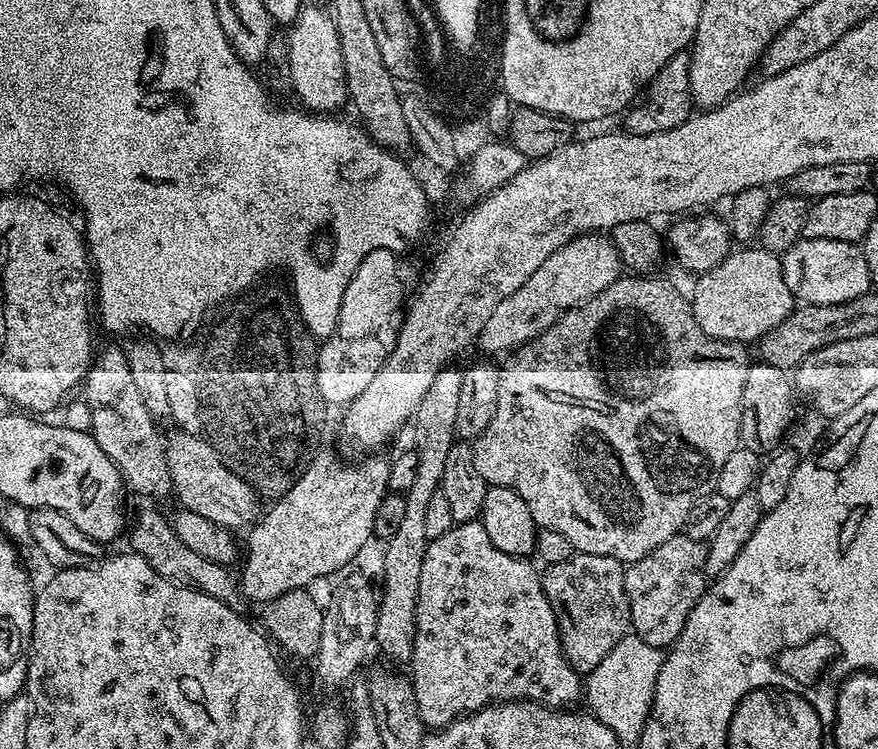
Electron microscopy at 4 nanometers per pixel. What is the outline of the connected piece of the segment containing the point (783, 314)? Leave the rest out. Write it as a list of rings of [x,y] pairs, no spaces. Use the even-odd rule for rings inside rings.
[[[763,246],[756,248],[744,248],[741,252],[729,251],[728,256],[721,264],[714,266],[708,272],[699,277],[696,289],[690,292],[692,305],[692,317],[702,326],[702,330],[708,336],[719,340],[734,340],[737,342],[759,341],[774,326],[778,326],[793,310],[794,297],[790,292],[790,286],[783,278],[783,266],[781,257],[777,253],[768,251]]]

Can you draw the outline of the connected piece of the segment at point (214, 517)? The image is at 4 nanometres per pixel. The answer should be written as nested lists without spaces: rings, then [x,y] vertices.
[[[173,430],[167,433],[164,449],[170,466],[172,490],[175,499],[180,499],[181,509],[208,518],[210,522],[229,530],[247,529],[257,519],[258,497],[255,490],[225,466],[214,446],[203,435]]]

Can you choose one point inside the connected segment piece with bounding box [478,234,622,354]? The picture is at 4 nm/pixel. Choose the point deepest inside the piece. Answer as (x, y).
(588, 264)

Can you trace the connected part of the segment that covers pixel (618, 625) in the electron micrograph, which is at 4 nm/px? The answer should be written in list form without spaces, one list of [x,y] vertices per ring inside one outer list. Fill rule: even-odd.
[[[585,552],[572,555],[568,561],[549,564],[543,569],[544,593],[550,606],[556,612],[564,656],[570,662],[572,669],[578,673],[593,672],[598,662],[602,662],[602,658],[606,658],[606,654],[610,654],[610,650],[618,646],[620,639],[629,635],[632,619],[626,598],[624,570],[625,565],[621,561],[602,554],[586,554]]]

